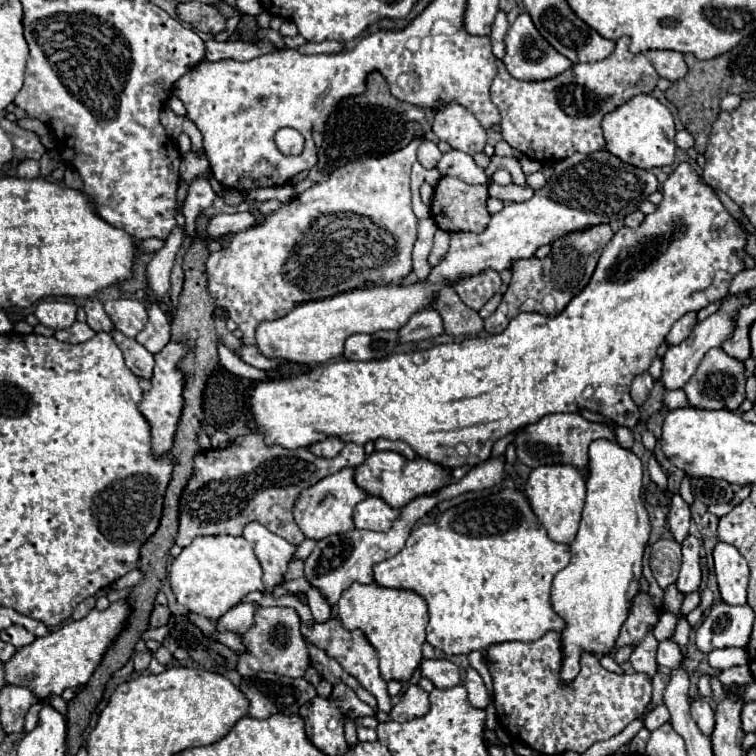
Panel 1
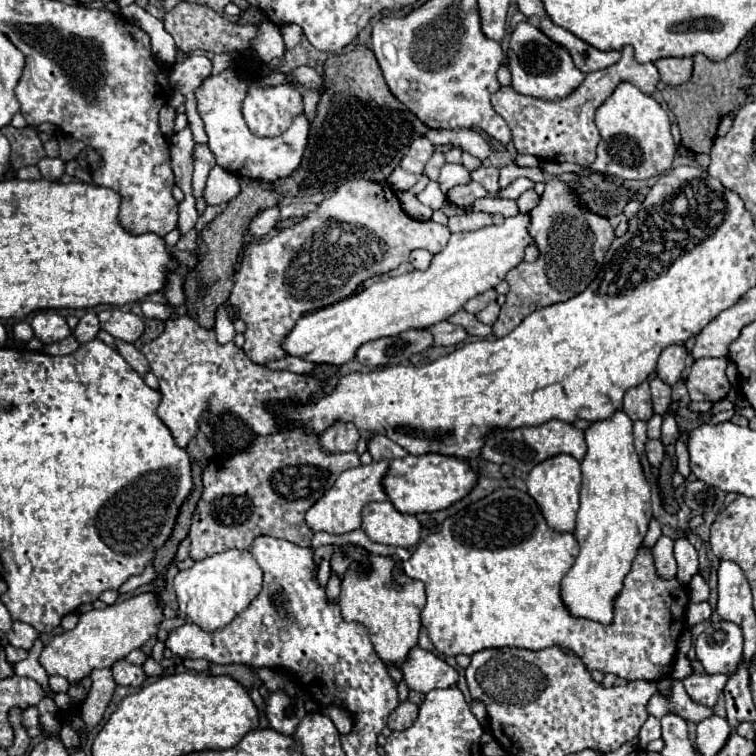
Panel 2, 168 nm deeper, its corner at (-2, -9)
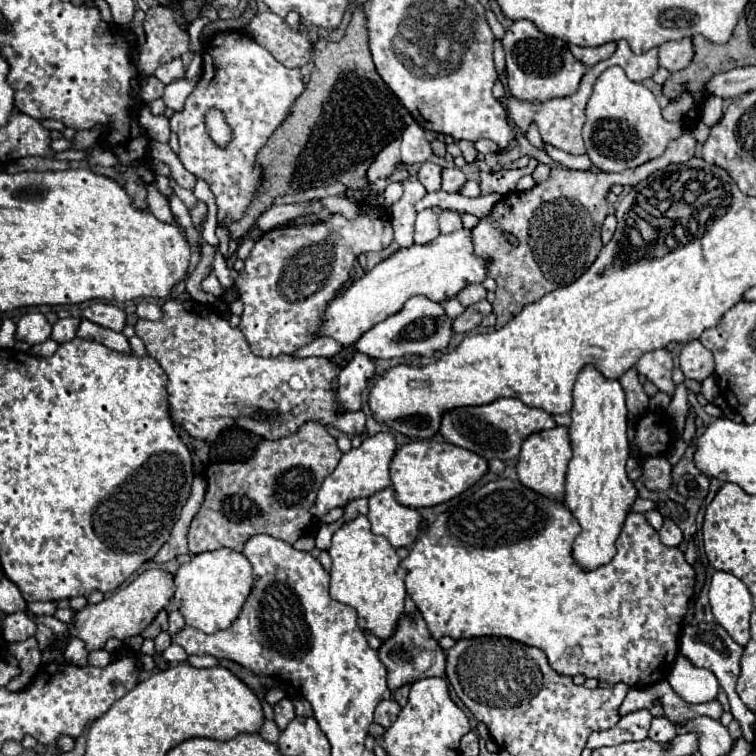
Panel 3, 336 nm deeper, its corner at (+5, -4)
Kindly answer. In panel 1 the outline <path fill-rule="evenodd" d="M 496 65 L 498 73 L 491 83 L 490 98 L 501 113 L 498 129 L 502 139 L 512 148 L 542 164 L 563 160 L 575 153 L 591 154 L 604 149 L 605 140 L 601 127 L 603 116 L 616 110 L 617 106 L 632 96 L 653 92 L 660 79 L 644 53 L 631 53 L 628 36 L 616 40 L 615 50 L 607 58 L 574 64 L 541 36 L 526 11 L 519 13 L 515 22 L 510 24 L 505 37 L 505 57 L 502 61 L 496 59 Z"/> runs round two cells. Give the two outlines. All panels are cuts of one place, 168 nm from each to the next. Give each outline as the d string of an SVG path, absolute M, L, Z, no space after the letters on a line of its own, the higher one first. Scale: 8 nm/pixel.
M526 11L519 13L513 24L510 24L510 28L505 37L505 57L502 60L507 72L517 78L526 82L539 82L542 80L549 80L559 76L562 72L570 70L574 65L560 52L557 52L543 36L537 30L531 21L531 16Z
M628 36L616 40L615 50L607 58L597 62L574 64L570 70L549 80L539 82L517 80L507 72L502 61L496 59L496 65L498 73L491 83L490 98L501 113L498 129L502 139L512 148L520 150L525 156L542 164L563 160L575 153L591 154L604 149L605 140L601 127L603 116L616 110L617 106L632 96L653 92L660 79L655 67L644 53L631 53Z

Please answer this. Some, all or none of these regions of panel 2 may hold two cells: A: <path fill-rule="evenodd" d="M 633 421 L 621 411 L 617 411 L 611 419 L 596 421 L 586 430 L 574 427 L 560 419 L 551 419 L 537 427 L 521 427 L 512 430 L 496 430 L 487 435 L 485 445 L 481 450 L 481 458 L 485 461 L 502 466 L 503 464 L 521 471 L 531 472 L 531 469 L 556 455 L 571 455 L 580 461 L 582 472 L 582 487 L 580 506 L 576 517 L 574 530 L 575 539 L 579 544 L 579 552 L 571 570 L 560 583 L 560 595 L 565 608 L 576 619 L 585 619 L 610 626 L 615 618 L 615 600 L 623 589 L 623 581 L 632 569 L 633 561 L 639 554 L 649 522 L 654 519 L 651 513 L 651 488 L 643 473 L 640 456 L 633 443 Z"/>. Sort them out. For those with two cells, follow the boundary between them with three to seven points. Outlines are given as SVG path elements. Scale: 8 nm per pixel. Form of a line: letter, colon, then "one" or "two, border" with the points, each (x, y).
A: two, border (584, 430), (586, 452), (580, 461)

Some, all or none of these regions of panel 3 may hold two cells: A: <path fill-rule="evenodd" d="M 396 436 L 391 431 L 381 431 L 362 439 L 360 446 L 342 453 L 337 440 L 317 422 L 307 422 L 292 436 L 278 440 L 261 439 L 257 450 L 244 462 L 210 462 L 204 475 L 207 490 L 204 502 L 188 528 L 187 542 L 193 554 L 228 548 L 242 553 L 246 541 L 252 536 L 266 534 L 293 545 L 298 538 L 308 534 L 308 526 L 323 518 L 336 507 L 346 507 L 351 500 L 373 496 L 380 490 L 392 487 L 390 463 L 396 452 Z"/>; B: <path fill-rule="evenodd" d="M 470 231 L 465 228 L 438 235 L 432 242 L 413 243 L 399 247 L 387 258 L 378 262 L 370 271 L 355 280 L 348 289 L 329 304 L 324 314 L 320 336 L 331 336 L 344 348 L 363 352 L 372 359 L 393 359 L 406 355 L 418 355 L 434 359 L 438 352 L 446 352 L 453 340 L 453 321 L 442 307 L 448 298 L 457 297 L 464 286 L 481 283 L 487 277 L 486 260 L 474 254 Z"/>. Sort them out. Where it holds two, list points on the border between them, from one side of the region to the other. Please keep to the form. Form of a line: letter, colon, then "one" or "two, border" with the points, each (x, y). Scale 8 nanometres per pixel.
A: two, border (343, 453), (335, 468), (323, 480), (310, 508), (310, 513), (316, 519)
B: two, border (440, 303), (425, 295), (412, 295), (400, 309), (374, 323), (352, 345), (353, 347)

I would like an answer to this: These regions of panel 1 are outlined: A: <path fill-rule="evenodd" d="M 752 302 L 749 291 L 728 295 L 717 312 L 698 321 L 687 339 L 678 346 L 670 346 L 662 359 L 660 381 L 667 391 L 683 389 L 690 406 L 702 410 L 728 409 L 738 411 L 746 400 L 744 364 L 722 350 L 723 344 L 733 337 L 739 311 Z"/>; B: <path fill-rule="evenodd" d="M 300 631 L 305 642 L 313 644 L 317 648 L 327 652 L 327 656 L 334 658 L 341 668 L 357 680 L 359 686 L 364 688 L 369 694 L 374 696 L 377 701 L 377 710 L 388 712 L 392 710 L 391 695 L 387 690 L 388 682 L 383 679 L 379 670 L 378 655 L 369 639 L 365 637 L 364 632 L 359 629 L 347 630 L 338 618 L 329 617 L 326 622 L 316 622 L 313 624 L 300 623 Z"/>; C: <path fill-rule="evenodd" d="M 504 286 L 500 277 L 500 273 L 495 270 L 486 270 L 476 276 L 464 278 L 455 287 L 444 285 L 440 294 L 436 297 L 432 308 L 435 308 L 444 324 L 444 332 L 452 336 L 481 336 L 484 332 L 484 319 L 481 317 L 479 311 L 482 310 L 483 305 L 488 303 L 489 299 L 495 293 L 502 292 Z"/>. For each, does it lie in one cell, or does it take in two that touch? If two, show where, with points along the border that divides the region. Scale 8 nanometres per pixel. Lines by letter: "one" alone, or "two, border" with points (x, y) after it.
A: two, border (721, 348), (713, 347), (702, 357), (682, 388)
B: one
C: two, border (454, 287), (455, 293), (467, 305), (478, 312)

